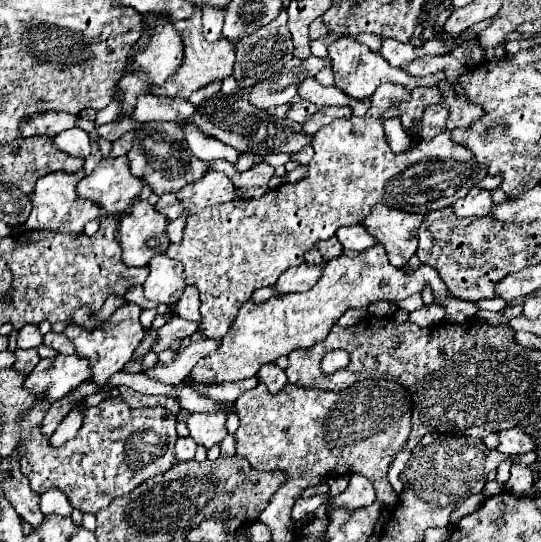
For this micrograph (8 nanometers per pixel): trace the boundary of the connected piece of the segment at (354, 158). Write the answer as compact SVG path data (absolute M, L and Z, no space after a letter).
M383 83L383 85L375 91L375 95L371 97L371 107L369 107L367 115L363 115L363 117L351 115L351 117L347 117L347 119L335 119L333 123L321 127L321 129L313 135L311 145L313 145L313 149L315 149L315 157L311 159L309 171L307 171L307 175L305 175L301 181L297 181L297 183L293 183L293 185L285 183L285 185L281 185L281 187L277 187L277 189L267 191L267 193L265 193L263 197L259 197L259 199L243 199L243 201L221 203L221 205L209 207L209 209L203 209L203 211L199 211L199 213L191 213L191 215L187 217L181 243L169 245L167 255L173 257L173 259L179 259L179 261L183 263L185 275L187 275L187 285L193 285L193 287L199 289L199 299L201 299L201 322L198 325L198 330L201 330L206 338L221 340L225 337L225 333L229 331L229 325L233 323L233 317L237 317L237 309L239 309L245 301L251 299L253 291L257 291L257 289L261 289L261 287L267 287L267 285L273 285L273 283L279 279L279 275L281 275L283 271L287 271L289 267L301 265L301 263L303 263L303 253L305 253L307 249L311 249L317 241L321 241L321 239L331 239L331 237L337 233L339 227L361 223L363 217L369 215L369 209L371 209L373 205L383 203L383 205L389 205L389 207L405 209L407 213L423 213L423 215L427 215L429 211L451 207L453 201L465 197L473 187L477 187L477 185L487 177L485 165L481 165L481 163L475 159L475 155L473 155L463 143L455 141L451 133L441 133L441 135L435 137L435 139L421 139L417 145L413 145L411 151L405 151L405 153L393 153L393 151L389 149L389 145L387 145L387 141L385 141L385 133L383 133L383 113L387 111L387 107L391 107L391 105L395 105L395 103L409 101L409 97L411 97L411 91L409 91L405 85Z

